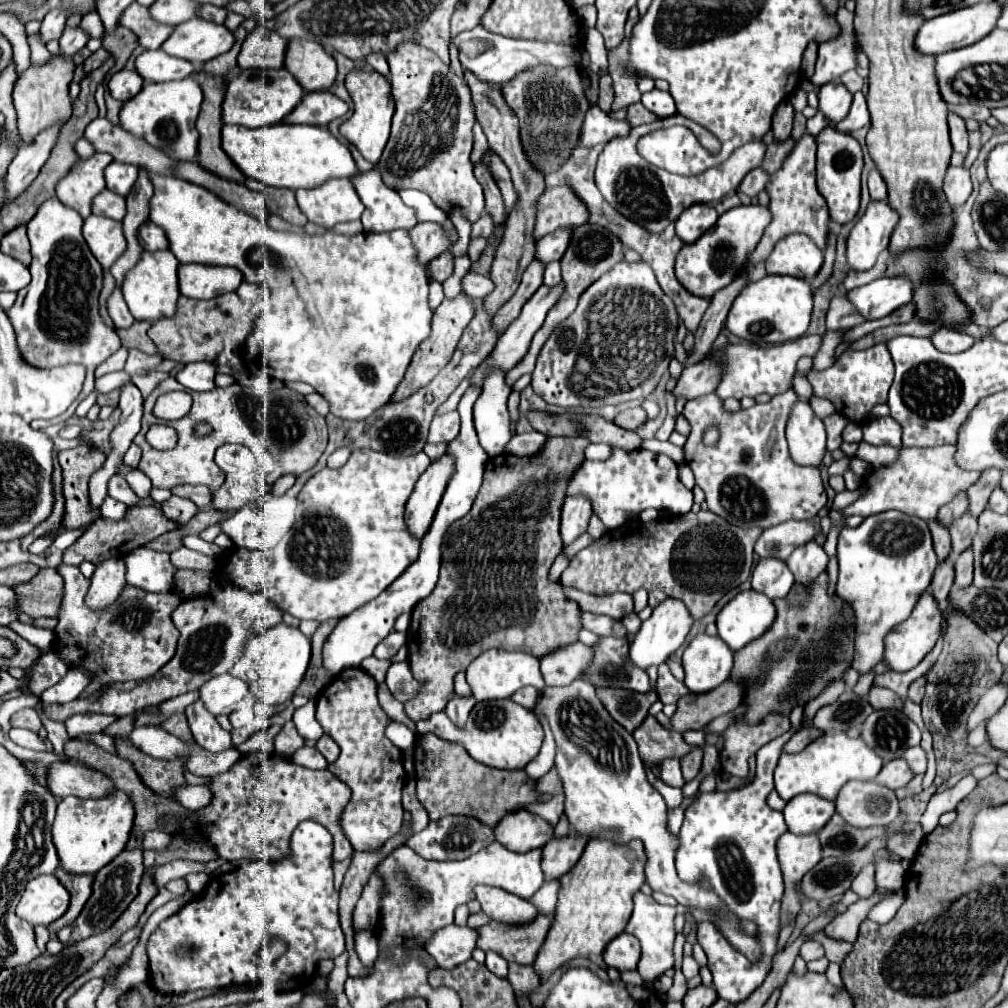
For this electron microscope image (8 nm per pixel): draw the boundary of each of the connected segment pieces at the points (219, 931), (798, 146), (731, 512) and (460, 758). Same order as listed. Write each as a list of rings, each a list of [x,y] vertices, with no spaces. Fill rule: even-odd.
[[[303,821],[291,837],[291,855],[279,861],[251,861],[237,871],[221,873],[209,881],[201,897],[197,895],[175,915],[165,919],[147,941],[149,983],[155,991],[173,995],[199,989],[223,989],[229,985],[247,985],[259,981],[259,961],[263,945],[273,939],[287,943],[287,951],[275,959],[275,979],[281,991],[303,991],[321,959],[335,959],[345,951],[345,937],[339,925],[339,893],[333,887],[333,841],[329,831],[315,823]]]
[[[805,133],[793,147],[793,151],[787,155],[787,159],[783,161],[783,167],[771,175],[771,183],[767,185],[767,193],[771,197],[769,209],[773,213],[773,221],[771,225],[765,229],[757,249],[753,251],[753,255],[749,257],[747,267],[755,265],[761,259],[767,259],[771,249],[775,247],[775,243],[779,239],[783,239],[789,233],[805,233],[809,235],[821,249],[825,249],[825,239],[827,239],[827,231],[829,231],[829,213],[827,213],[827,205],[825,199],[819,195],[817,185],[815,185],[815,151],[817,151],[817,143],[815,137]]]
[[[793,387],[785,393],[771,397],[771,401],[767,401],[767,403],[757,403],[739,413],[725,413],[719,397],[713,393],[687,401],[683,415],[691,423],[691,433],[683,447],[685,463],[693,469],[695,483],[705,491],[705,501],[707,501],[709,509],[715,515],[727,519],[731,525],[767,529],[767,527],[779,525],[789,519],[797,519],[797,521],[813,519],[817,515],[817,511],[821,507],[825,507],[827,493],[823,489],[819,469],[795,465],[789,455],[789,447],[787,447],[787,439],[785,439],[785,423],[787,423],[789,411],[795,401],[797,401],[797,395],[795,395]],[[713,423],[719,423],[721,439],[715,447],[705,447],[701,443],[701,435],[703,435],[705,427],[709,427]]]
[[[431,733],[415,741],[415,775],[417,799],[429,813],[431,821],[443,815],[469,815],[495,827],[505,815],[523,809],[529,803],[539,803],[543,793],[537,791],[537,781],[527,777],[523,769],[495,769],[475,761],[461,745],[443,741]]]

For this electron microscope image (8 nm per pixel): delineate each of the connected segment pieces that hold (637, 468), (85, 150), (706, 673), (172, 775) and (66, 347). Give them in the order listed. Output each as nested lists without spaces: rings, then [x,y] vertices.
[[[611,447],[611,457],[605,461],[585,459],[577,467],[575,475],[567,481],[567,495],[589,495],[593,511],[599,515],[603,525],[613,531],[627,521],[627,515],[639,515],[643,509],[665,509],[675,515],[683,515],[693,507],[693,493],[683,487],[677,479],[677,463],[655,451],[635,449],[625,451],[621,447]]]
[[[81,137],[77,143],[75,143],[75,153],[77,153],[77,161],[85,161],[85,159],[89,159],[91,155],[95,155],[95,147],[91,147],[91,143],[85,139],[85,137]]]
[[[697,633],[683,651],[685,685],[691,693],[707,693],[727,681],[733,651],[719,637]]]
[[[115,737],[117,743],[117,751],[119,757],[129,759],[137,773],[141,775],[141,779],[145,781],[145,785],[165,797],[169,797],[171,789],[177,785],[183,785],[183,763],[181,761],[161,761],[161,759],[151,759],[145,753],[137,751],[135,747],[131,747],[131,743],[127,743],[123,737]]]
[[[57,197],[45,201],[35,217],[27,223],[33,263],[29,265],[31,283],[17,293],[15,305],[7,311],[21,357],[39,369],[79,363],[87,369],[85,385],[75,403],[63,413],[63,423],[75,415],[77,405],[93,391],[95,367],[111,357],[119,347],[119,335],[109,329],[99,315],[99,293],[103,283],[103,269],[87,247],[83,235],[83,217],[71,211]]]

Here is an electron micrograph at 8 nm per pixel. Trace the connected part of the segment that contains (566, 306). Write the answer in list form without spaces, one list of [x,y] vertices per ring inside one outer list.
[[[585,223],[585,225],[581,225],[581,227],[577,227],[577,229],[573,231],[571,243],[569,243],[565,255],[563,255],[563,259],[561,259],[561,275],[563,275],[565,291],[563,291],[559,303],[547,313],[547,319],[545,319],[543,327],[535,333],[533,343],[531,343],[531,347],[529,347],[527,355],[515,365],[515,369],[511,369],[511,371],[505,375],[507,387],[513,387],[515,381],[517,381],[521,375],[533,373],[533,369],[535,369],[535,359],[537,359],[537,355],[539,355],[539,351],[541,351],[541,347],[543,347],[543,343],[545,343],[547,337],[551,335],[551,331],[553,331],[559,323],[563,323],[563,321],[575,311],[581,293],[583,293],[591,283],[595,283],[603,273],[607,273],[615,263],[621,263],[621,261],[625,261],[625,247],[623,247],[623,243],[619,243],[619,239],[615,239],[615,235],[611,235],[611,231],[607,231],[607,229],[603,229],[603,227],[595,227],[595,225],[591,225],[591,223]]]

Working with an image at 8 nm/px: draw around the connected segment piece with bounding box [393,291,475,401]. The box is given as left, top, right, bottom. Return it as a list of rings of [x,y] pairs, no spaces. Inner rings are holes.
[[[461,291],[455,299],[447,299],[447,297],[443,299],[443,303],[441,303],[441,305],[435,309],[435,313],[433,313],[431,335],[429,335],[427,341],[423,341],[423,343],[419,345],[417,353],[413,355],[413,361],[411,361],[411,365],[409,365],[409,369],[407,369],[407,375],[405,375],[405,379],[401,381],[401,385],[397,387],[397,391],[395,391],[395,395],[393,395],[393,401],[401,401],[401,399],[405,399],[407,395],[411,395],[413,391],[417,391],[419,387],[427,385],[427,383],[449,363],[449,359],[453,357],[453,351],[455,351],[455,347],[457,347],[457,343],[459,343],[459,339],[461,339],[461,333],[463,333],[463,329],[467,327],[467,323],[473,319],[473,315],[475,315],[473,299],[471,299],[469,295],[465,295],[463,291]]]

